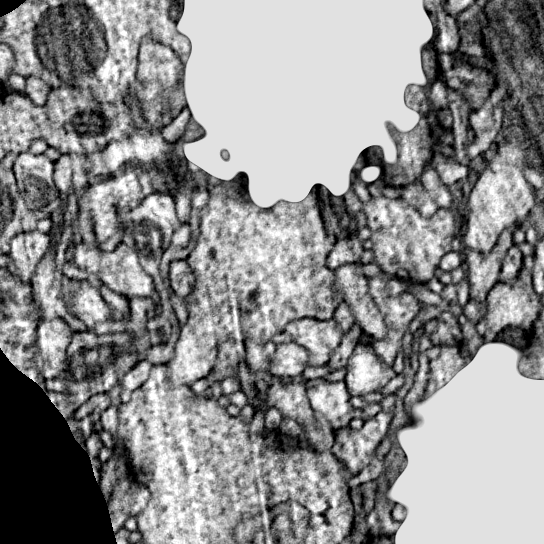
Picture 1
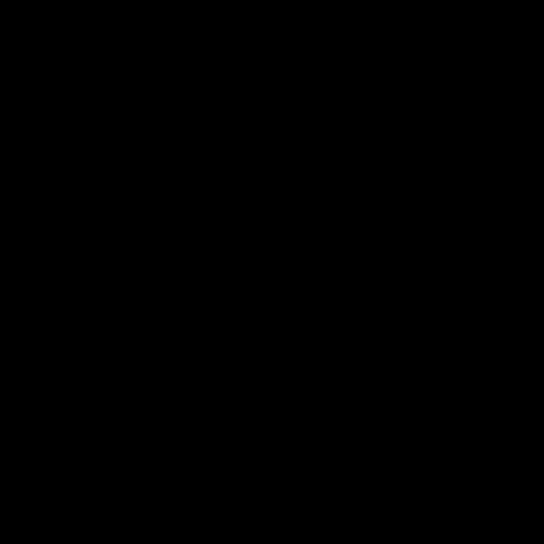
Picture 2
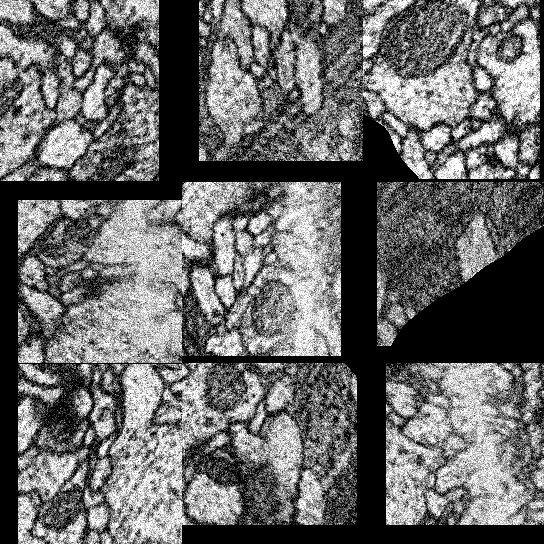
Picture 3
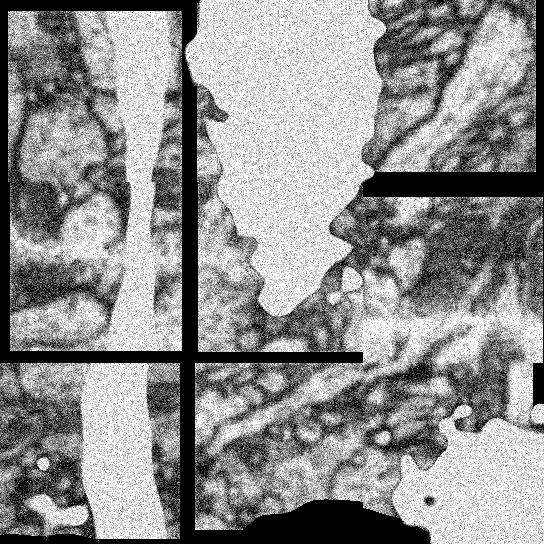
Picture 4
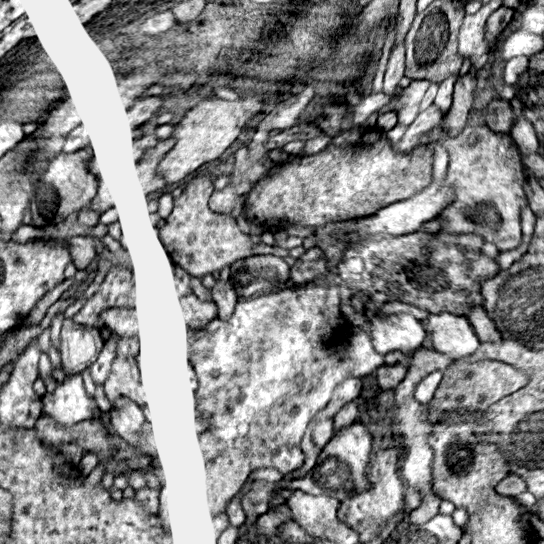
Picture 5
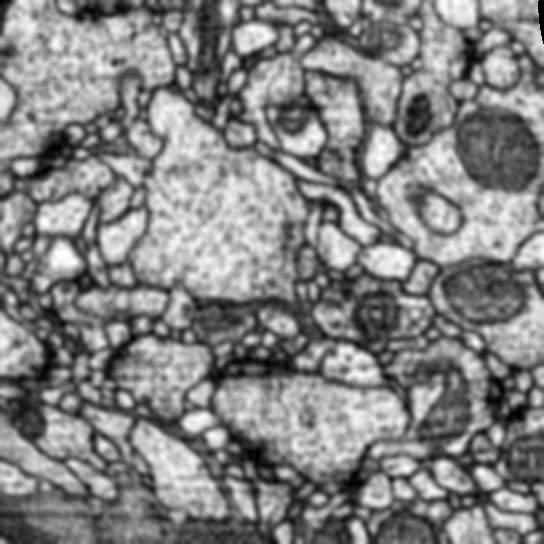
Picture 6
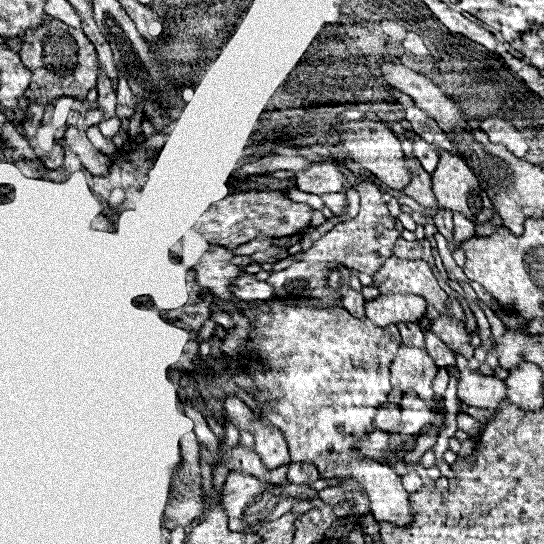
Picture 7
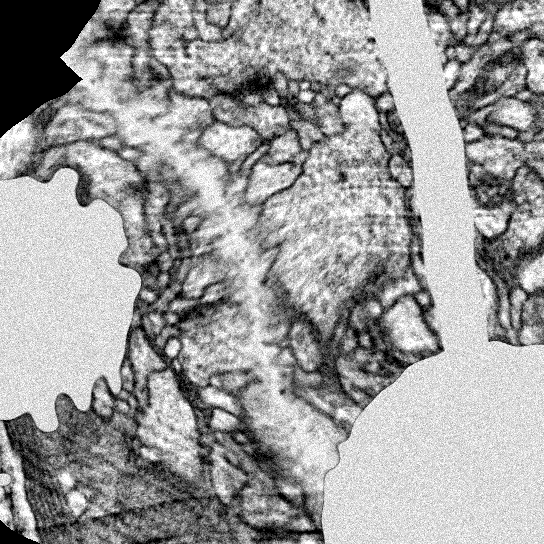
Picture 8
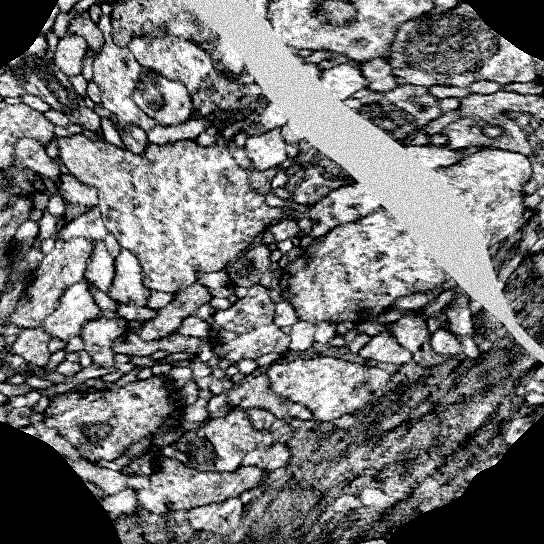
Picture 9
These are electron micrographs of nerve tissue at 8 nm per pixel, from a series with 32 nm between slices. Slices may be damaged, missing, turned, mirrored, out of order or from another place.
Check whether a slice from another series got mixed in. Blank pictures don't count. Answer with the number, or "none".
4

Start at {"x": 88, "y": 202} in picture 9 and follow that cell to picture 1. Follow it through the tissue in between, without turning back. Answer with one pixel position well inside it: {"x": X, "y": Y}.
{"x": 229, "y": 352}

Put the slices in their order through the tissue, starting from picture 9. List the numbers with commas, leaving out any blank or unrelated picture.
9, 6, 8, 1, 5, 3, 7

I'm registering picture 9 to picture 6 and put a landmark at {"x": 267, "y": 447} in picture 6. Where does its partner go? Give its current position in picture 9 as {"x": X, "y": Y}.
{"x": 367, "y": 301}

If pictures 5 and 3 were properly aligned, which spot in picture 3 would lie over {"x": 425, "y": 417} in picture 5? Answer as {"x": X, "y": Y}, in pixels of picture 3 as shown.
{"x": 29, "y": 70}

